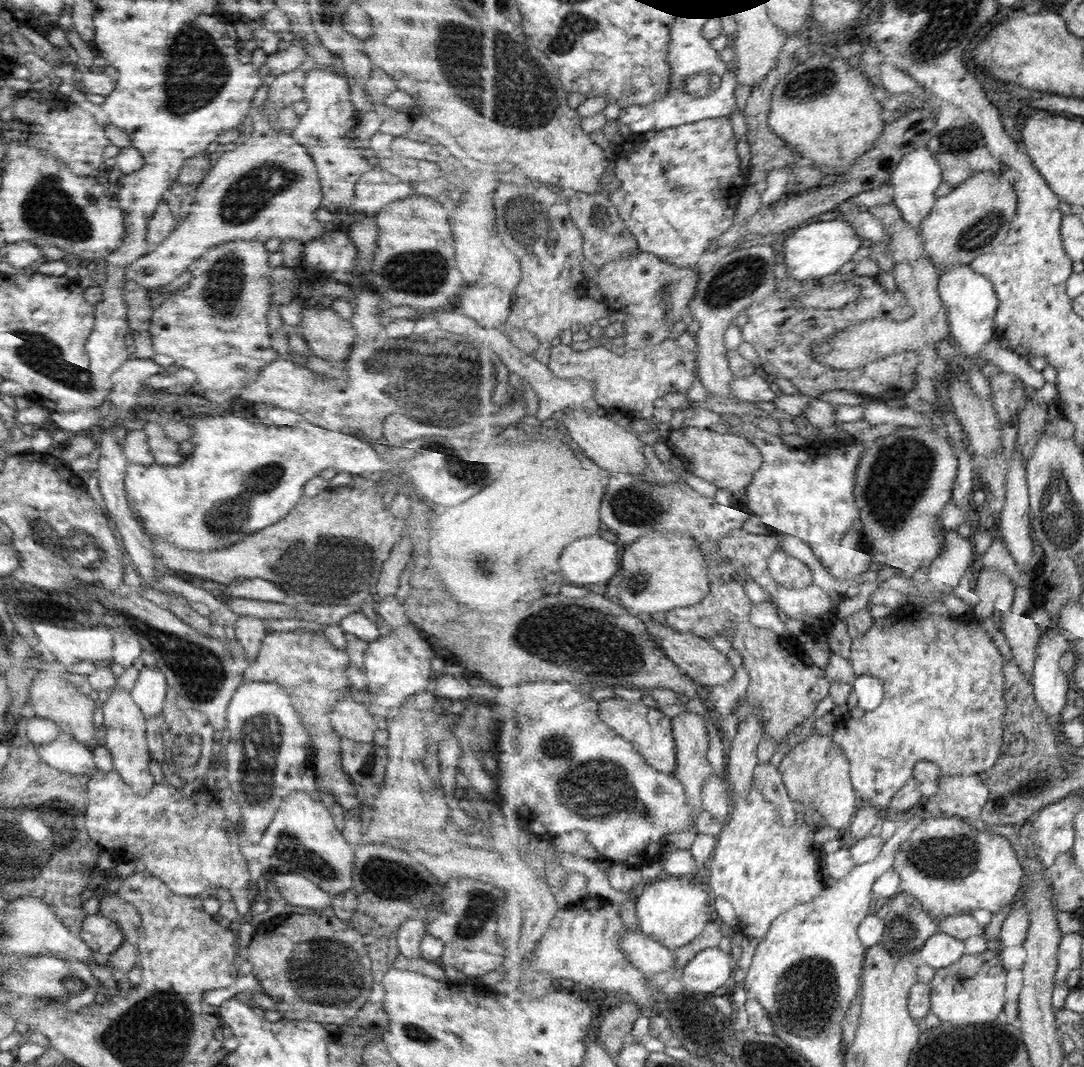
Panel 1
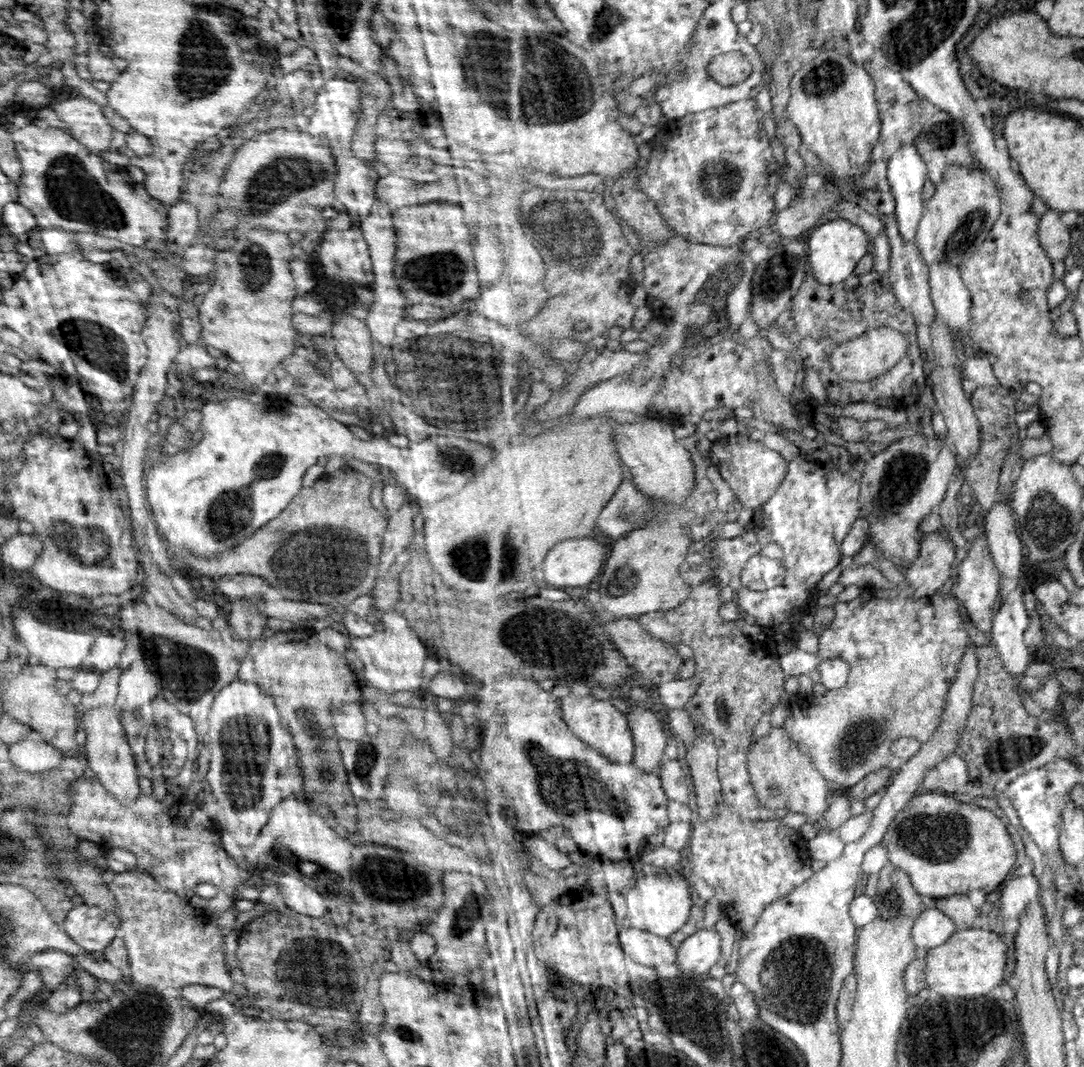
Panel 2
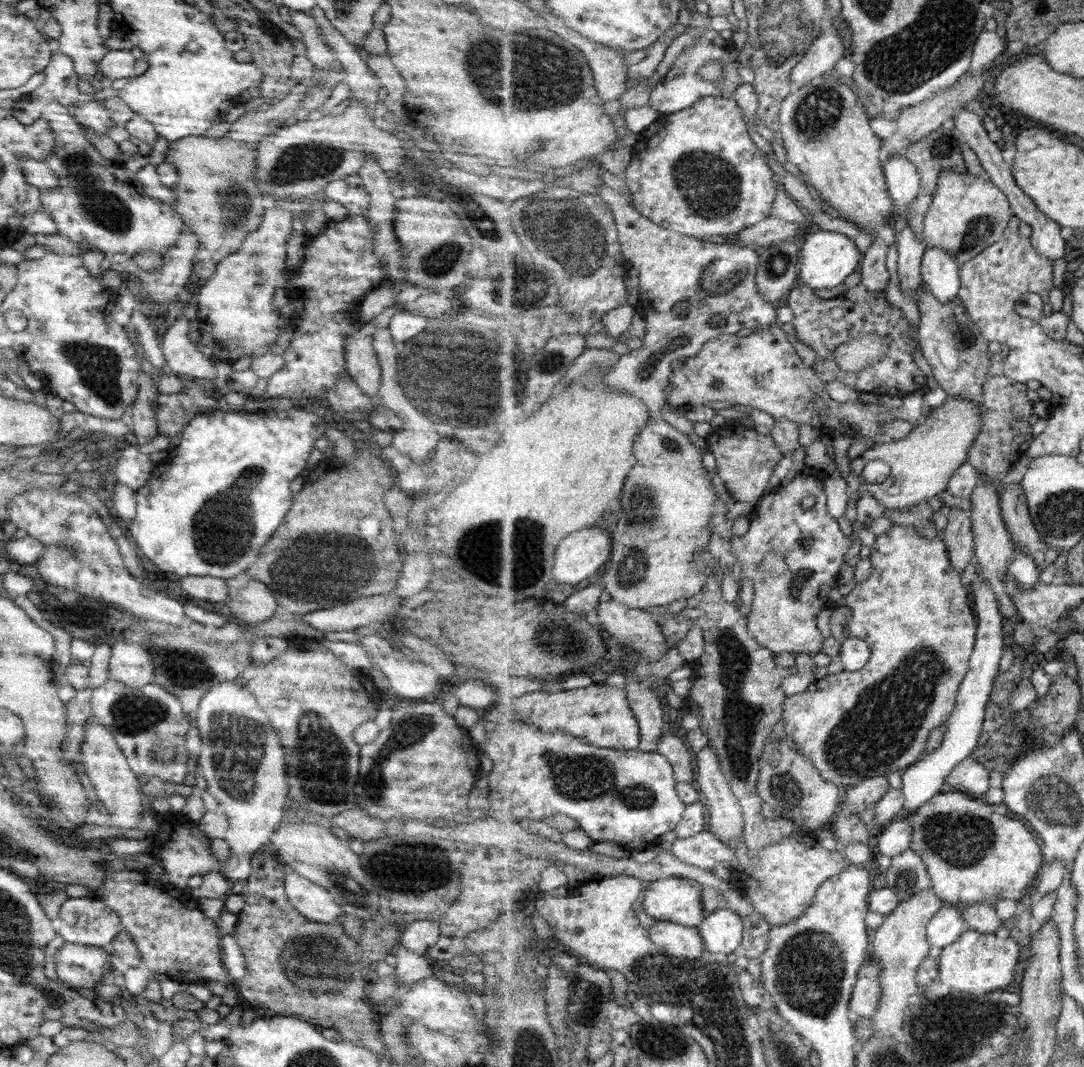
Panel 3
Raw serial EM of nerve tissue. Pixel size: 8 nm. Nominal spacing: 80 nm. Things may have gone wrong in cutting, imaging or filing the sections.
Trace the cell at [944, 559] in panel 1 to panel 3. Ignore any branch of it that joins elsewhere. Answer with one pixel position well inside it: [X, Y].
[919, 618]

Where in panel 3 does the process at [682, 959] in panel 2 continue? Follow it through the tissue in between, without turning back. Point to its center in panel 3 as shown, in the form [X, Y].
[723, 931]

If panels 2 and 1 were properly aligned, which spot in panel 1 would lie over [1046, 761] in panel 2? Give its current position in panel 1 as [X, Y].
[1070, 787]

